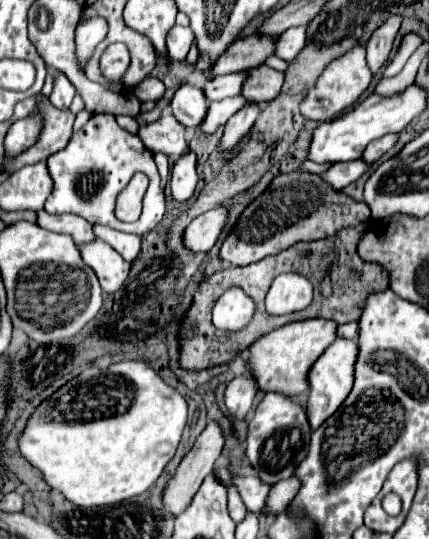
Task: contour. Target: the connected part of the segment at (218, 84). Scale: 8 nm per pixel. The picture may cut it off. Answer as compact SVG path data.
M235 72L235 74L213 78L205 84L205 96L209 100L223 100L229 96L239 96L245 80L247 80L247 72Z

